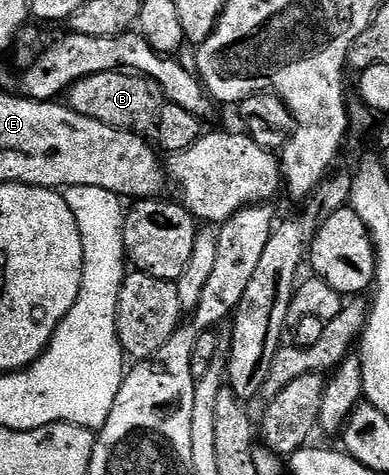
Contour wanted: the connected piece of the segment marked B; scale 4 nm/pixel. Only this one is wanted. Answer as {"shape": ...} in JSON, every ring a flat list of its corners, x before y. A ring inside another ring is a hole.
{"shape":[[120,71,89,75,76,81,65,93,65,103,73,111,85,115,89,119,97,119,97,123,105,123,109,127,119,129,122,133,147,135,156,128,159,110,165,104,165,98,159,91,159,85,138,73]]}

